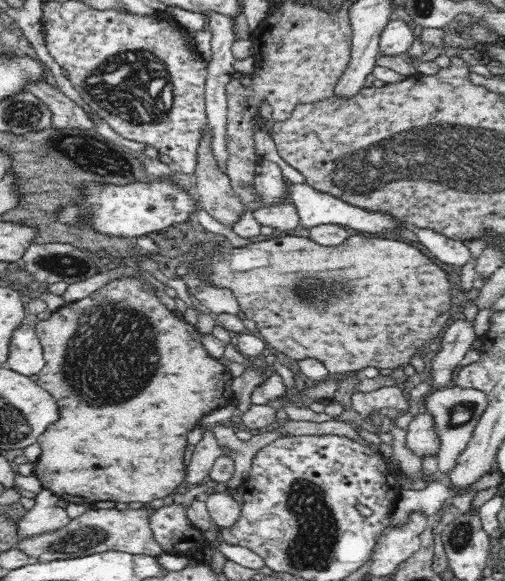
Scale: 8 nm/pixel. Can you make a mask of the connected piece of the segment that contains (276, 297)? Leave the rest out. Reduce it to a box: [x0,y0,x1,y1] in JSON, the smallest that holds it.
[180,234,454,376]

